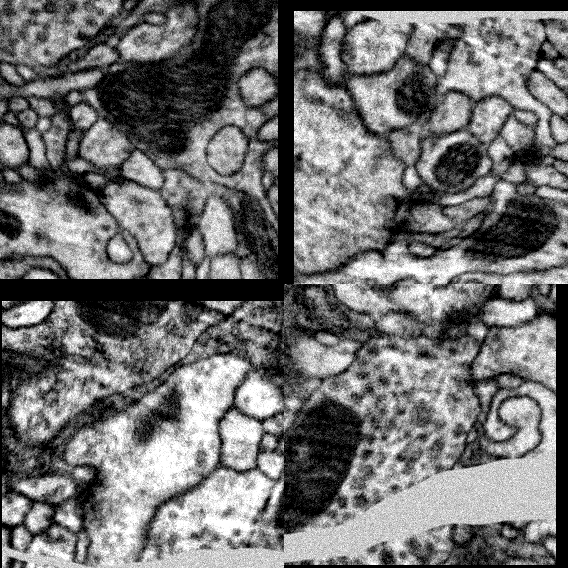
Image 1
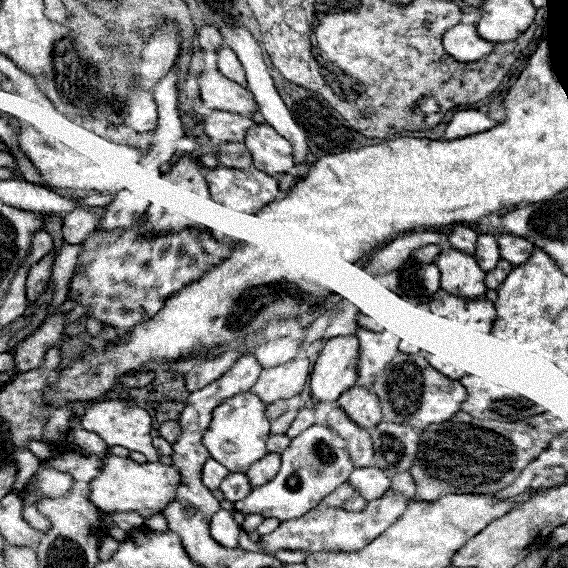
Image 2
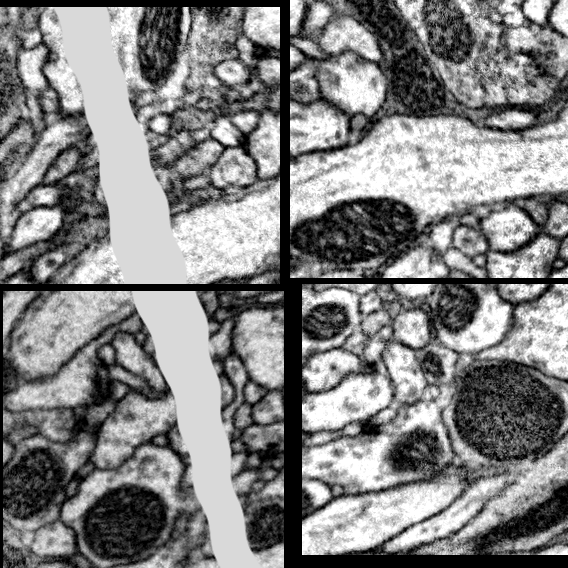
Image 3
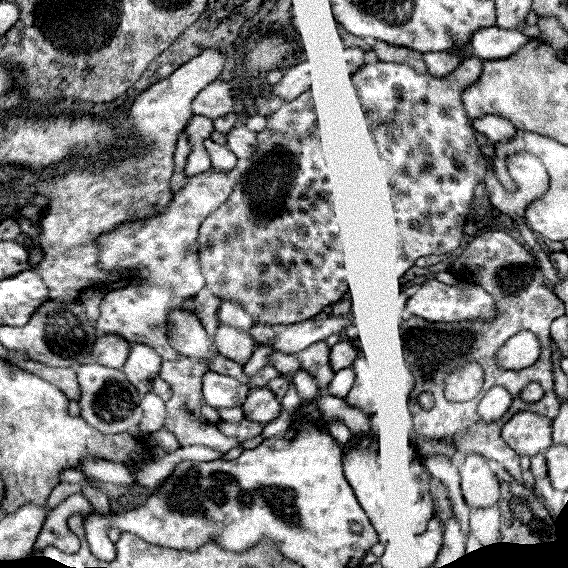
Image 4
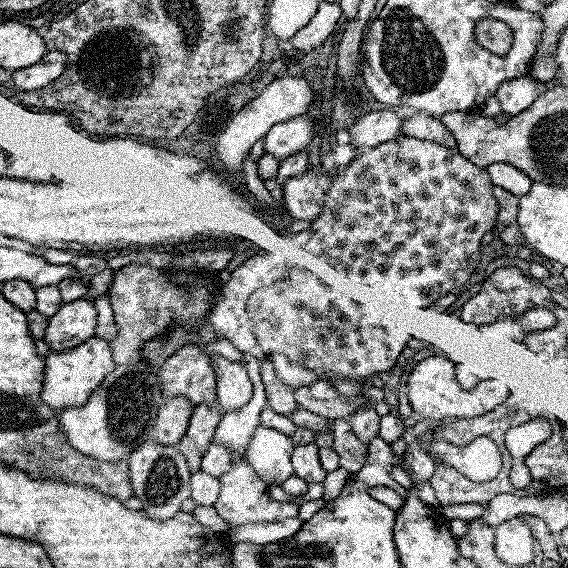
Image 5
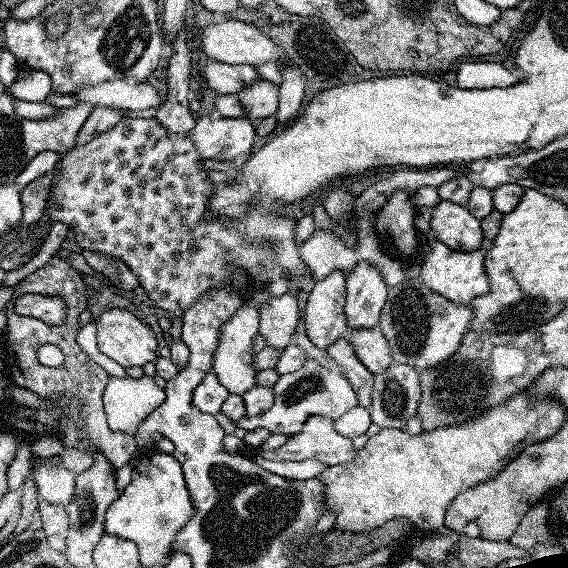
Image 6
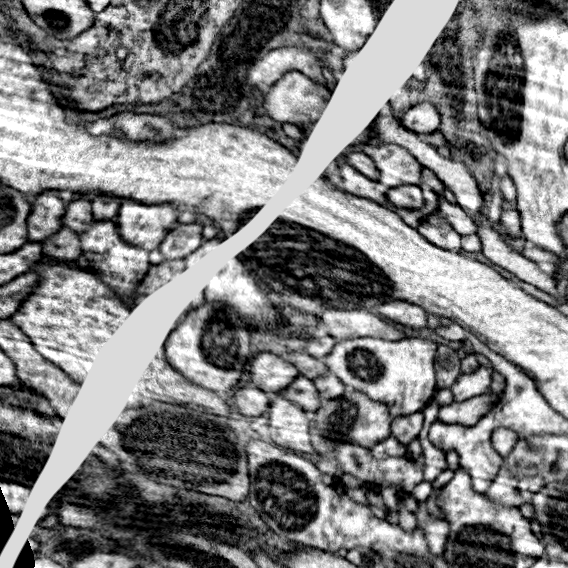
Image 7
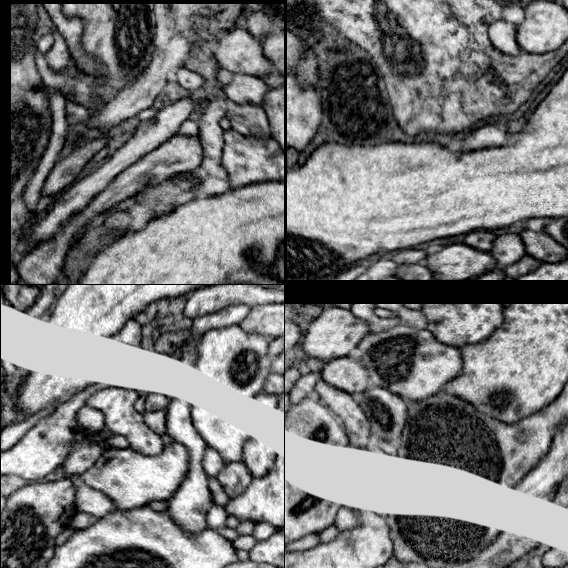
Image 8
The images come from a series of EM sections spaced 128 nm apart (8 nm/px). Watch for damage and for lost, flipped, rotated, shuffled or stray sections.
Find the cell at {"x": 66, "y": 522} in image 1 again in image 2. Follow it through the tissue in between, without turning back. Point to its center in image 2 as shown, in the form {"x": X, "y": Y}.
{"x": 464, "y": 239}

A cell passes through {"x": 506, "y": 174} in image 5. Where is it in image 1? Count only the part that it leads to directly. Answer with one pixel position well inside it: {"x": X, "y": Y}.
{"x": 507, "y": 382}

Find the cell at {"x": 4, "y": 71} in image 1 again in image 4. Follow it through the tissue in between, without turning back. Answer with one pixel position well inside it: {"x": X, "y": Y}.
{"x": 257, "y": 361}

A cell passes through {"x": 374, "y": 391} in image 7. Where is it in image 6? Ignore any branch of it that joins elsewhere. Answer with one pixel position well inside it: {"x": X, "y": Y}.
{"x": 233, "y": 369}

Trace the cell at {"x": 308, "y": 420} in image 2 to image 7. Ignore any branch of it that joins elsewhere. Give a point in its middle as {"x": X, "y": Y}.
{"x": 303, "y": 393}

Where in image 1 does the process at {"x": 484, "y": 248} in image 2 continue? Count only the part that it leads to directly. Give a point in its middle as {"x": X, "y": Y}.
{"x": 39, "y": 519}

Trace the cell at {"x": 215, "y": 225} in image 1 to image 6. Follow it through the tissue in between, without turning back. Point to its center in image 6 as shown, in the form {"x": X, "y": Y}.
{"x": 55, "y": 485}

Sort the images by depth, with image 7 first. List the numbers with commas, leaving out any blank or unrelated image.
7, 3, 8, 2, 6, 5, 4, 1

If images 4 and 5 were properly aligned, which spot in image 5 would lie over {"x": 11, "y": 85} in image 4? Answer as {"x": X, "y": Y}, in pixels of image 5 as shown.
{"x": 36, "y": 176}

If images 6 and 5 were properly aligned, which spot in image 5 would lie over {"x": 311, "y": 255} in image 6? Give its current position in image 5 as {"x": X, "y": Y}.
{"x": 232, "y": 317}

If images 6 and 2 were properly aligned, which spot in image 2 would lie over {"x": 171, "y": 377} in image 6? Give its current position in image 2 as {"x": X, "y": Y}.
{"x": 166, "y": 458}

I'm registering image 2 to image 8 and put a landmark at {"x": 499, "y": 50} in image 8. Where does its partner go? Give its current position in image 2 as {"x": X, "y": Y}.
{"x": 455, "y": 49}

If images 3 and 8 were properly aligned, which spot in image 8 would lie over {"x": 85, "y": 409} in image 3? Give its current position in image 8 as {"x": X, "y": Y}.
{"x": 73, "y": 466}

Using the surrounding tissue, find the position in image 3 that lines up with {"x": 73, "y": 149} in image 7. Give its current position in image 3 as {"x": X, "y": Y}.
{"x": 563, "y": 147}

